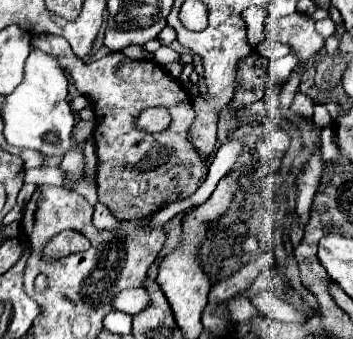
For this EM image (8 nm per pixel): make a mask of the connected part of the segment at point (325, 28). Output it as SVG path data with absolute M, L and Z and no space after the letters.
M328 16L328 18L324 18L322 22L316 22L316 30L318 30L318 34L320 34L322 38L328 38L328 36L332 36L332 34L336 32L336 24L334 24L334 20Z

